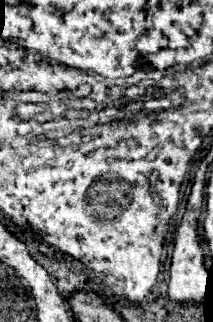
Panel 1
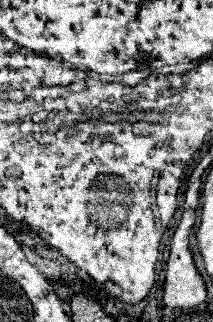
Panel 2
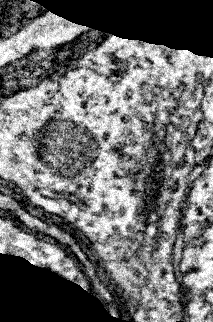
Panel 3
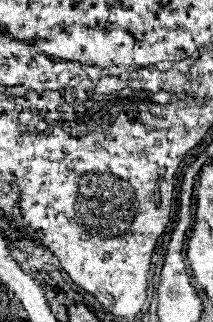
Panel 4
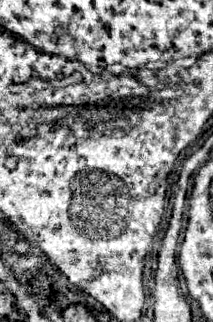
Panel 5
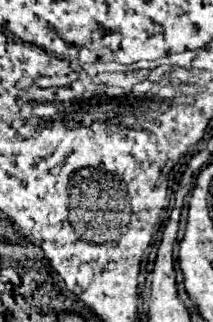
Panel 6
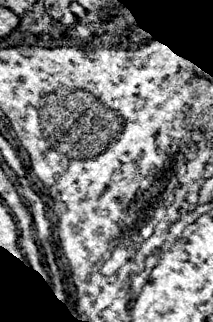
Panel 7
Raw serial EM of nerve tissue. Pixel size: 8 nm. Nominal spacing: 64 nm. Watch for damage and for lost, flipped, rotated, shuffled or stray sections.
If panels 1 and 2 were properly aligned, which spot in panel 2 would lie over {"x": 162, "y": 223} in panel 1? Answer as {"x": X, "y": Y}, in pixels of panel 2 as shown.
{"x": 162, "y": 225}

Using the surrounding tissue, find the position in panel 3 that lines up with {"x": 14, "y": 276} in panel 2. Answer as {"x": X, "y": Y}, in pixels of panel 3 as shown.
{"x": 22, "y": 38}

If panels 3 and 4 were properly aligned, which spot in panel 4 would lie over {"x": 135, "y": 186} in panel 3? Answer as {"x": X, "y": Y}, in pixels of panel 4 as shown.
{"x": 125, "y": 125}

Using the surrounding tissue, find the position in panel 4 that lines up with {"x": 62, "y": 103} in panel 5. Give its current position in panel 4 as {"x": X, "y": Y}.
{"x": 59, "y": 105}

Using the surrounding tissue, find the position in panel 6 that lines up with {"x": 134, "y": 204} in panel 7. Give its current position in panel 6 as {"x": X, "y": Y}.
{"x": 122, "y": 111}

